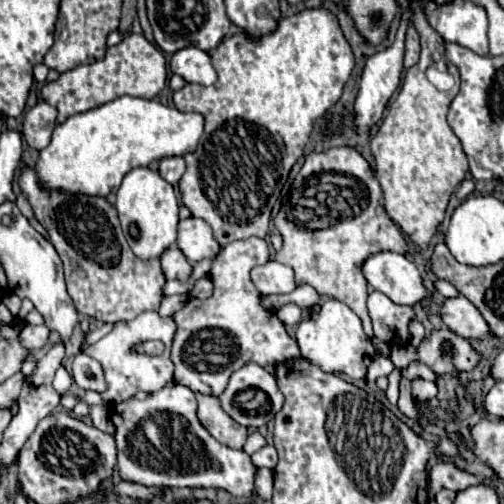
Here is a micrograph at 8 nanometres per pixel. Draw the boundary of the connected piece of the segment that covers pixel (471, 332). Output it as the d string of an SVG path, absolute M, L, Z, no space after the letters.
M462 295L446 299L440 307L440 317L452 331L456 331L458 335L462 335L466 339L488 339L488 337L492 337L484 317Z

